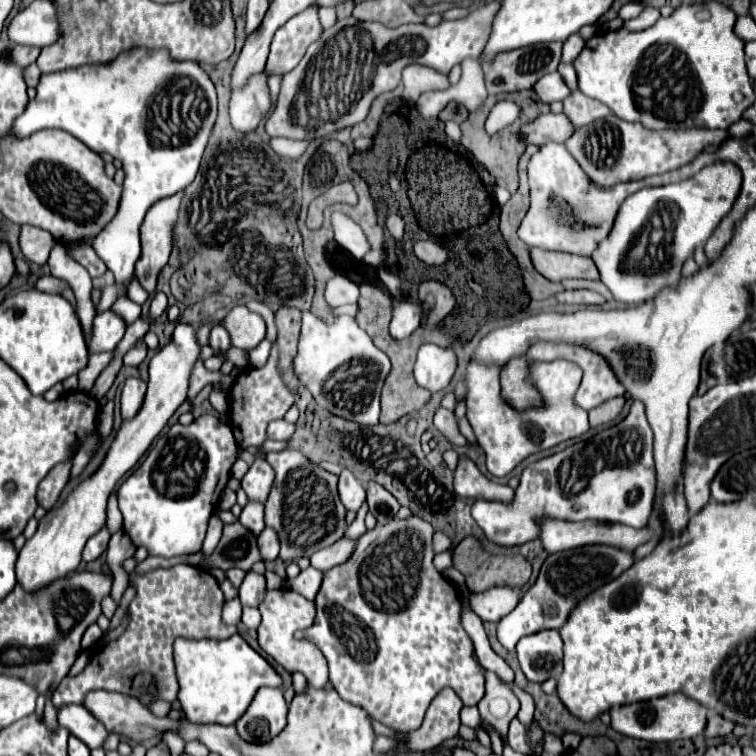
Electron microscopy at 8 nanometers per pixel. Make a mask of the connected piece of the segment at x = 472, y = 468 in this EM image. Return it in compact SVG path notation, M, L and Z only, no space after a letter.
M468 456L458 458L458 466L454 470L454 490L464 498L488 498L498 502L510 502L514 496L510 486L494 484L484 478Z

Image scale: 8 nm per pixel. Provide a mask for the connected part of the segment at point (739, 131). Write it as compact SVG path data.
M740 118L738 122L734 122L734 126L730 126L730 128L728 128L728 134L730 134L732 138L744 138L744 136L748 136L751 128L752 125L748 120Z

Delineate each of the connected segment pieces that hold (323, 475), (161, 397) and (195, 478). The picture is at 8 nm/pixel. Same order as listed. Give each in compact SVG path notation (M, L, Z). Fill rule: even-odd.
M266 454L266 460L276 470L276 480L266 500L264 522L268 528L276 530L280 538L278 558L292 562L302 556L312 556L340 540L346 530L346 508L342 508L342 502L338 500L338 476L322 470L302 454Z
M176 322L174 344L168 344L150 360L148 390L138 410L138 416L130 420L122 420L100 468L90 478L78 482L76 488L66 496L66 500L60 506L54 506L52 510L48 510L48 514L38 522L36 534L28 538L24 548L20 550L18 562L16 562L16 578L26 590L38 590L44 584L50 584L52 580L62 578L68 572L74 572L78 568L82 560L80 556L82 556L84 544L106 524L106 502L110 492L116 488L118 480L130 468L134 468L134 464L152 444L152 440L168 424L170 416L186 400L188 378L190 378L192 364L198 360L198 350L200 348L196 342L196 330L190 324Z
M200 416L190 426L170 426L140 468L118 488L124 532L132 544L144 546L150 556L162 558L198 552L206 536L208 518L218 504L222 488L228 484L236 448L232 428L218 416Z

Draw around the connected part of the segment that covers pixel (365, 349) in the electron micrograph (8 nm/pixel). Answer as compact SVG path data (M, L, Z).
M304 312L298 354L294 356L292 366L300 384L312 392L318 406L358 424L378 424L380 390L390 360L374 346L370 336L352 316L338 316L334 322L324 322L312 312Z

